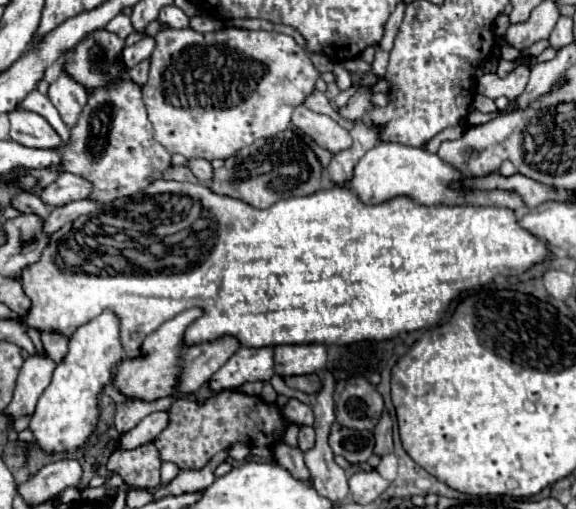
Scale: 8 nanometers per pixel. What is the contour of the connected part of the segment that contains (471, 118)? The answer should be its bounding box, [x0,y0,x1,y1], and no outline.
[467,109,500,126]

